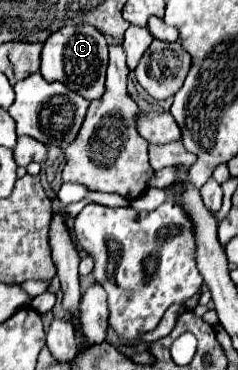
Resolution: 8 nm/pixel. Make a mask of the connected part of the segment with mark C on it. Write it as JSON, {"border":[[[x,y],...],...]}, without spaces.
{"border":[[[63,26],[49,40],[45,40],[41,50],[41,74],[45,80],[63,82],[73,92],[85,96],[85,100],[97,100],[105,92],[105,70],[107,70],[107,42],[97,28],[81,26]]]}

